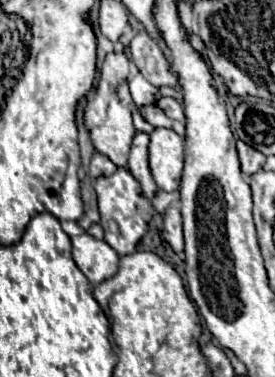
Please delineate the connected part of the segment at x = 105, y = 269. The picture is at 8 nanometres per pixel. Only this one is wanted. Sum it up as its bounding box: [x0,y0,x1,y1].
[71,232,119,284]

